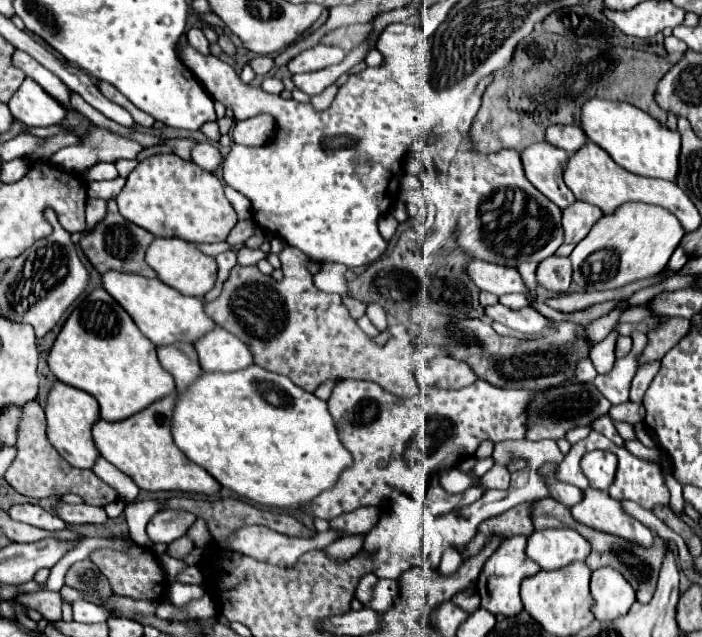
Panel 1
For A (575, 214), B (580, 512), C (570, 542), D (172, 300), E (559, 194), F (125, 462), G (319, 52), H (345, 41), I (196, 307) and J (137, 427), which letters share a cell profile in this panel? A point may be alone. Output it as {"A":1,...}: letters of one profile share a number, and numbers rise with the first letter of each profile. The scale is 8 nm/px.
{"A":1,"B":2,"C":3,"D":4,"E":5,"F":6,"G":7,"H":8,"I":4,"J":6}

